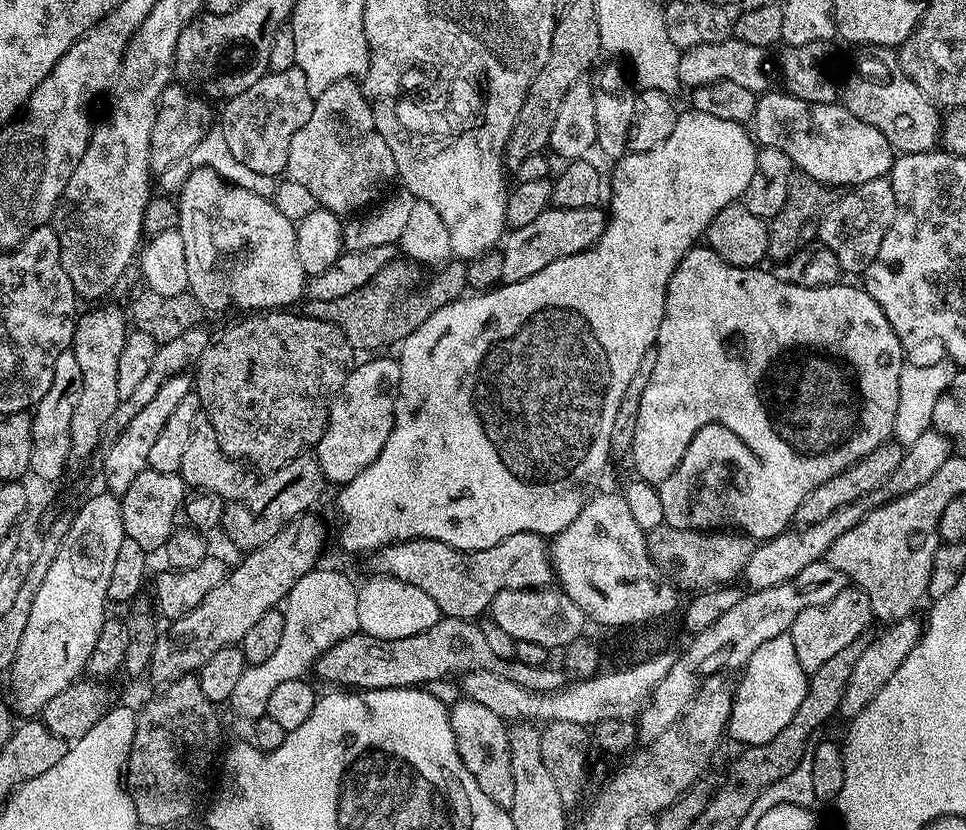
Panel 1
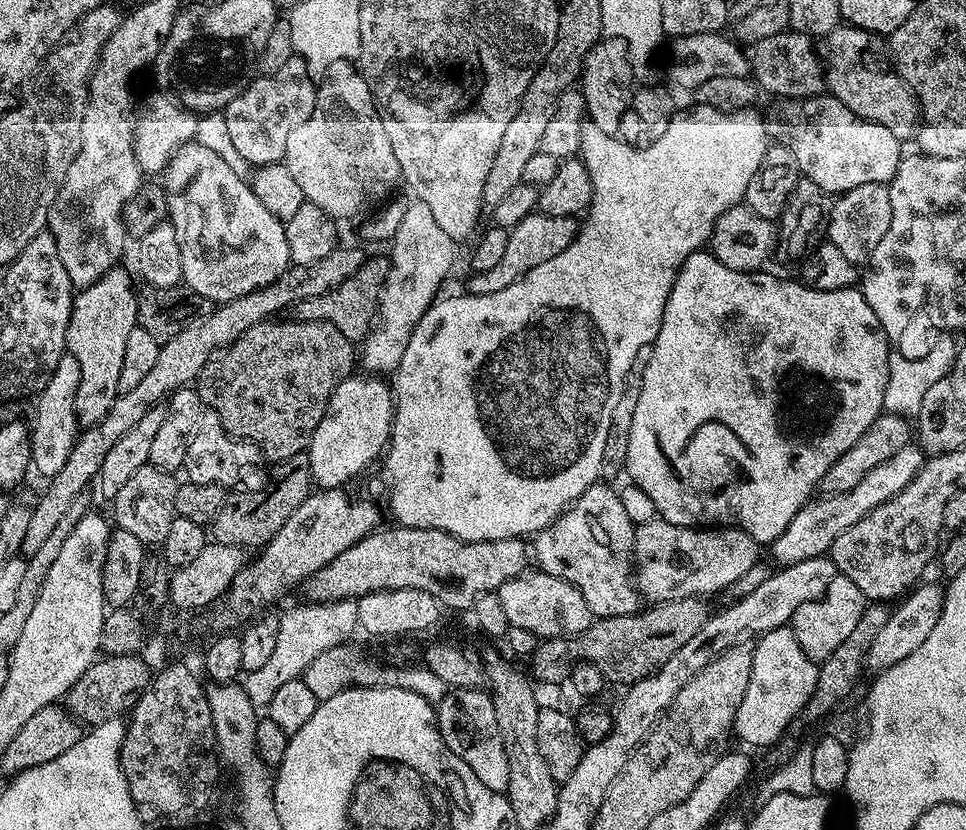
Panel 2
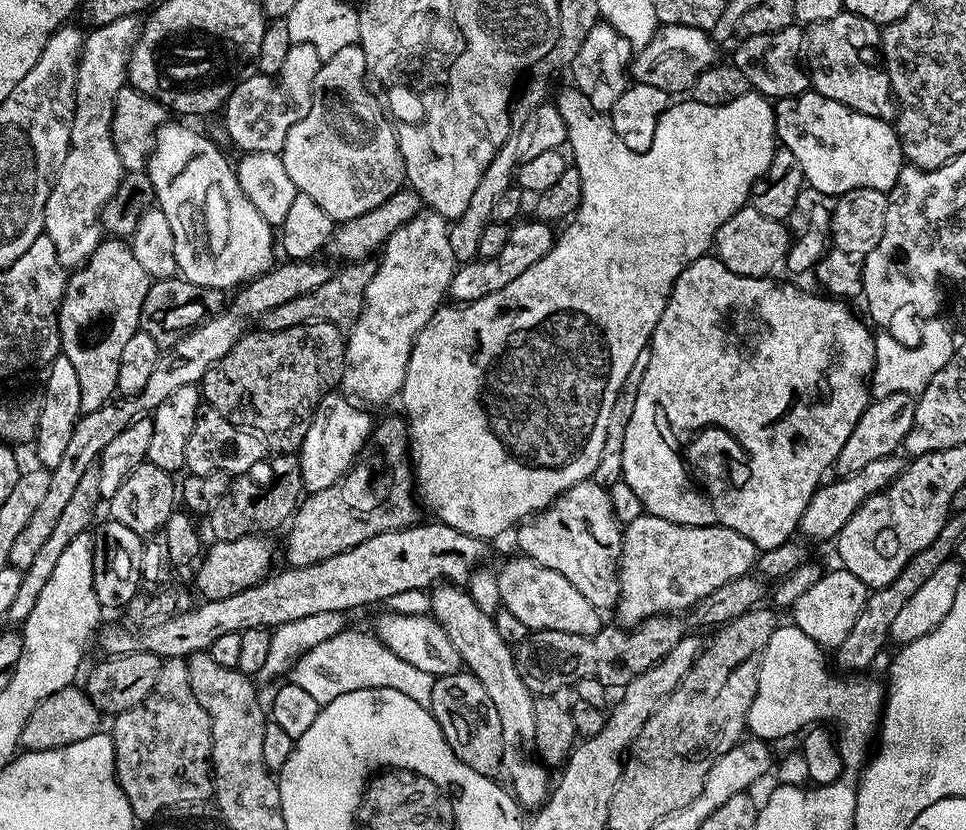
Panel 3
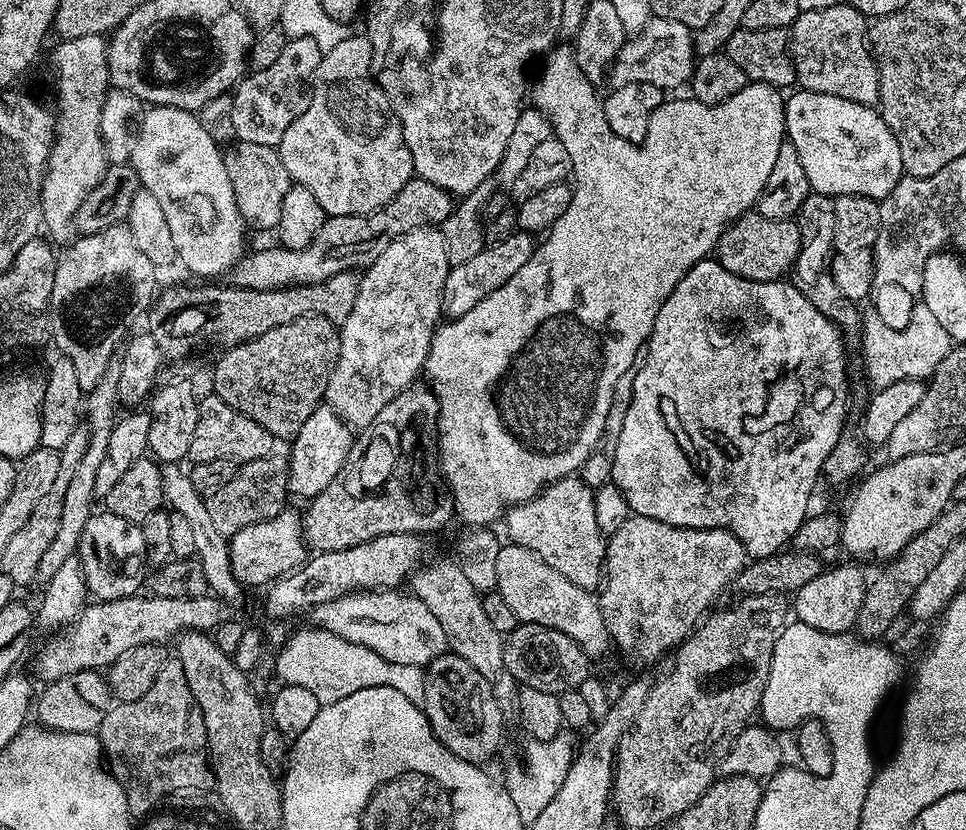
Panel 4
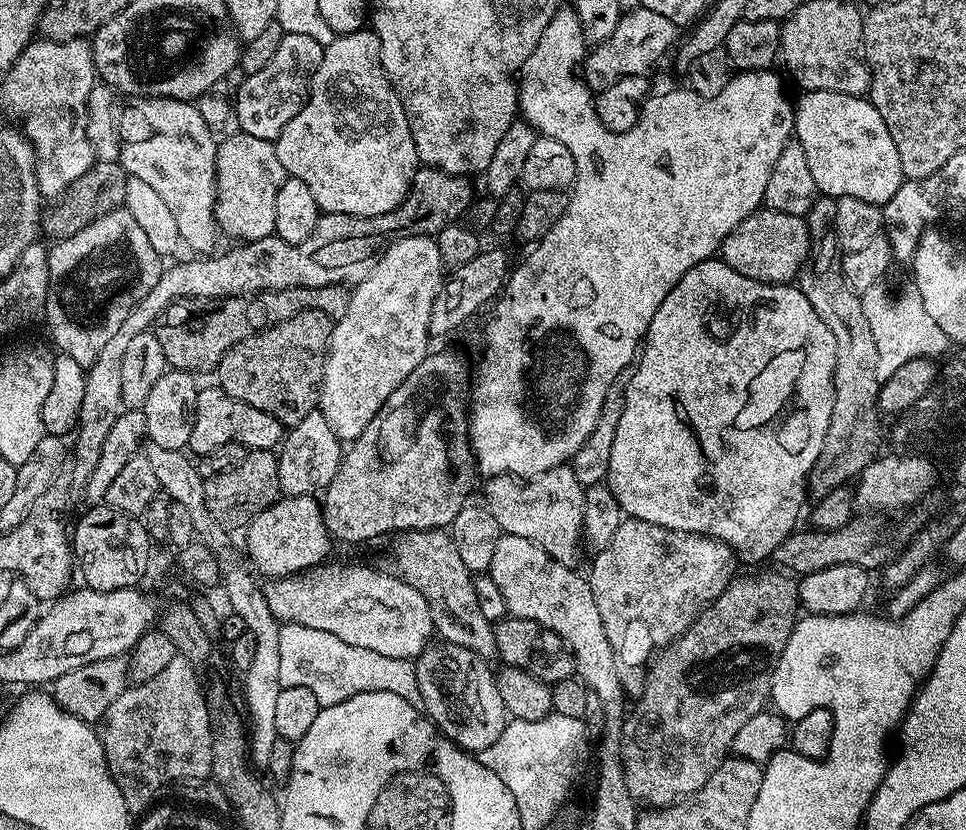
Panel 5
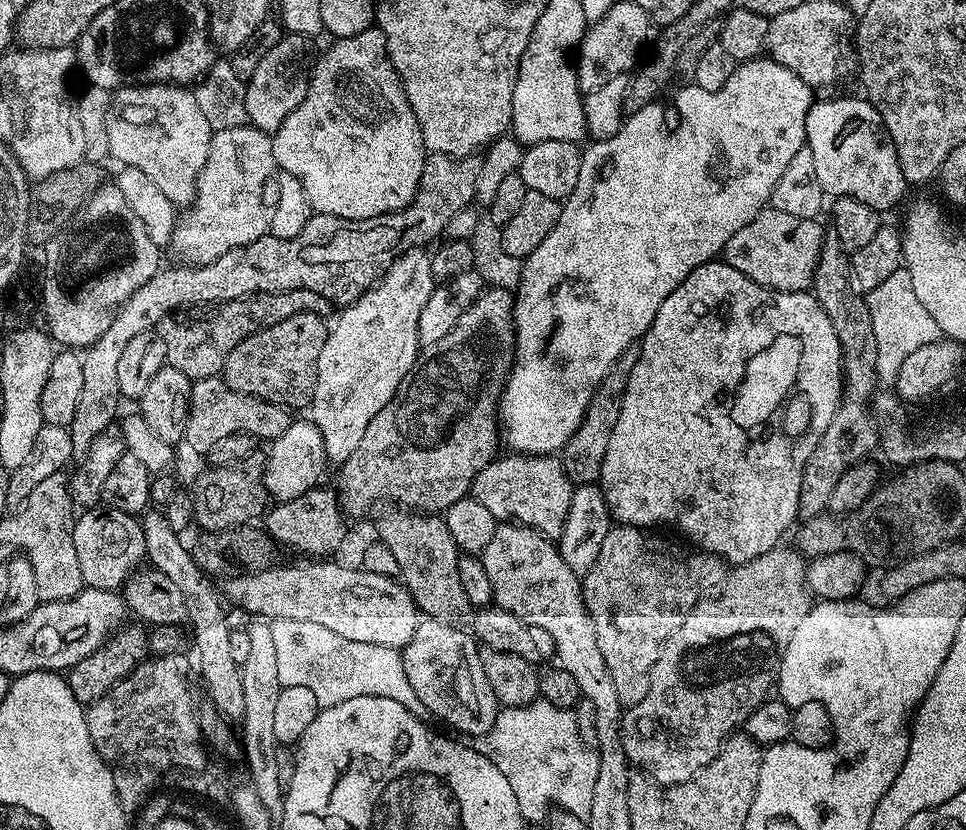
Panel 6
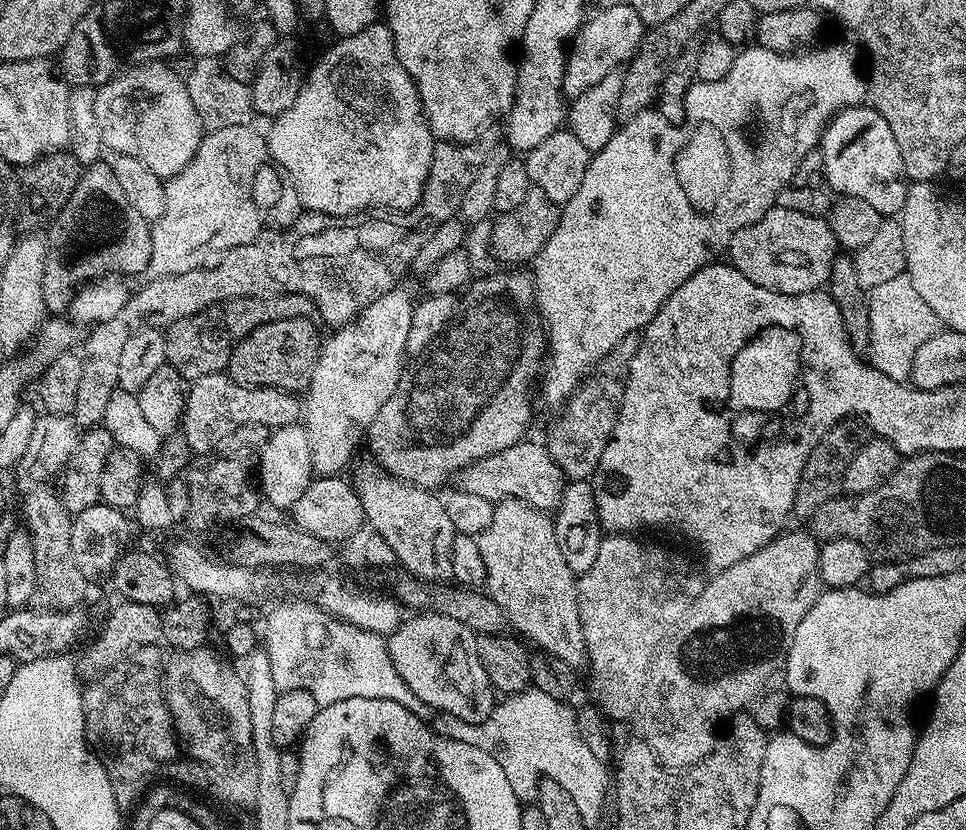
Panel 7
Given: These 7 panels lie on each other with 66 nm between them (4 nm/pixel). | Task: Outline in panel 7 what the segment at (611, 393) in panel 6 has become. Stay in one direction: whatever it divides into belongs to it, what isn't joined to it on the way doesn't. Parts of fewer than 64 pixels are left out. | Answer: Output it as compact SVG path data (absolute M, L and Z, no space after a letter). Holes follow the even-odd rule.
M635 332L626 334L606 358L602 358L596 367L580 382L580 387L563 405L560 417L552 428L552 433L546 439L546 447L550 458L562 470L565 481L591 481L596 475L598 462L602 462L602 450L606 450L606 442L610 442L614 422L620 413L620 403L626 390L630 362L640 345L640 336Z

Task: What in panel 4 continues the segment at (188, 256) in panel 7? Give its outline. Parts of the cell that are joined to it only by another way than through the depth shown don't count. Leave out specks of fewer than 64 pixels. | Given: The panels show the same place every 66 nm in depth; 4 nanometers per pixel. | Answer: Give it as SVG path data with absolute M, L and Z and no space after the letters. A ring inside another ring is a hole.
M236 142L224 152L224 161L245 225L276 230L281 217L282 200L290 187L288 171L286 166L282 166L279 151L270 146L254 146L254 142Z

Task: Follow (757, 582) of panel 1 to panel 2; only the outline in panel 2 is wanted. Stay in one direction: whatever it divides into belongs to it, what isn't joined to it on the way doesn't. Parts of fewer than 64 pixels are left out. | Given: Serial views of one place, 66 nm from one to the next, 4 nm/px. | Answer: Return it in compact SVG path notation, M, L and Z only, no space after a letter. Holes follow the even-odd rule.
M909 442L886 462L874 466L874 470L870 470L870 474L866 474L866 478L862 478L862 482L858 482L854 490L824 494L819 497L821 500L809 500L802 506L802 510L798 510L798 514L794 514L794 518L790 518L790 526L786 526L786 530L782 530L782 534L778 534L778 538L770 546L770 552L777 560L777 565L806 562L806 558L818 558L831 553L834 542L838 542L841 534L846 534L846 530L850 530L854 522L862 522L866 514L870 514L878 506L890 502L890 498L906 490L906 486L910 486L918 470L922 470L925 459L926 453L919 443Z

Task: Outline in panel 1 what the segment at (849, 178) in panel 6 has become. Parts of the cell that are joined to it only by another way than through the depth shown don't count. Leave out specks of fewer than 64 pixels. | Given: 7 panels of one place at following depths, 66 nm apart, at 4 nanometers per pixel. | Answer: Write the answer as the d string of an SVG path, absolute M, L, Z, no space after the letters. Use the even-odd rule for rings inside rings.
M769 90L756 101L756 109L750 121L751 131L755 139L763 147L777 148L787 154L793 165L803 175L814 178L829 186L844 184L855 186L862 182L870 182L874 178L885 178L891 173L894 150L882 130L874 130L870 122L862 122L862 118L854 118L843 103L819 104L818 102L802 102L783 90Z

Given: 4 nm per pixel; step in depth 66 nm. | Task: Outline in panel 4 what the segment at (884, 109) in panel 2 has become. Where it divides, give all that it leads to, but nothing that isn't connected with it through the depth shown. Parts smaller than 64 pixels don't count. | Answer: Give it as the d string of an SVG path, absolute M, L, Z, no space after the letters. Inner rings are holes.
M847 2L826 6L826 10L806 10L792 23L790 51L796 84L805 92L834 94L869 106L880 102L880 71L872 58L868 43L869 17Z

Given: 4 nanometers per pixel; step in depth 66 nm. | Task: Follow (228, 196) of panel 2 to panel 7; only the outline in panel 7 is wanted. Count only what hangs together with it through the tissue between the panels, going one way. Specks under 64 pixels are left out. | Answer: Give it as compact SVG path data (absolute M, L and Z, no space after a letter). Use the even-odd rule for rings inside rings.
M153 62L125 67L111 80L96 88L94 114L98 117L99 143L105 144L117 157L129 156L142 162L149 170L154 170L161 178L178 174L192 161L198 146L204 141L206 131L198 110L190 100L185 77L168 68L167 63Z

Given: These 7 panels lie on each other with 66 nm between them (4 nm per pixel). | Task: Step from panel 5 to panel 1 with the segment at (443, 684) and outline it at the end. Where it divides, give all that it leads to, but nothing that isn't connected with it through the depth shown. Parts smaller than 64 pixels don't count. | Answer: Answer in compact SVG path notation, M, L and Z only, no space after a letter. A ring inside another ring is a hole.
M461 698L457 704L451 705L448 717L454 730L458 754L466 770L474 774L474 782L478 782L482 794L486 794L490 802L511 809L514 802L514 774L510 770L509 725L498 714L494 714L494 710L482 706L482 702L467 698Z

